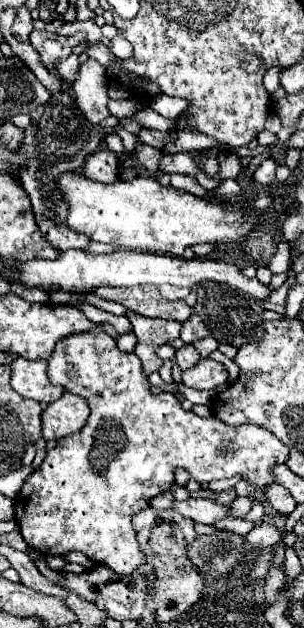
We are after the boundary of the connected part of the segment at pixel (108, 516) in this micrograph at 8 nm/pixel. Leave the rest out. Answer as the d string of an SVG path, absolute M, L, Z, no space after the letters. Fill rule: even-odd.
M100 328L60 340L48 358L48 378L52 384L60 384L66 392L86 398L90 416L80 432L58 440L56 448L46 454L40 468L34 470L16 498L18 528L26 544L44 556L62 556L78 550L92 562L108 564L116 572L132 572L144 562L144 554L138 548L136 532L132 528L132 514L146 508L156 494L172 488L176 468L188 470L200 484L240 474L242 480L264 492L268 484L276 482L272 468L288 460L288 448L280 444L272 432L260 426L228 426L222 420L216 420L216 416L200 418L192 410L184 410L172 392L152 396L138 356L120 352L116 340Z

